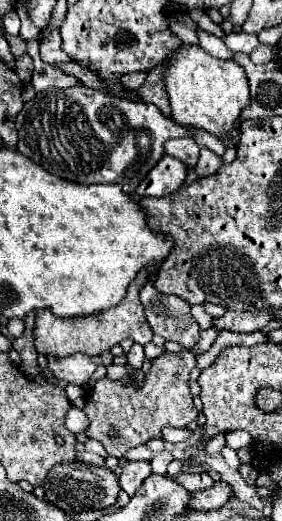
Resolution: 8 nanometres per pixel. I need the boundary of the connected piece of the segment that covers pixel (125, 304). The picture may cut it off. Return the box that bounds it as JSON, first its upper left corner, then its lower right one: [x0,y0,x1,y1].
[34,270,152,358]

